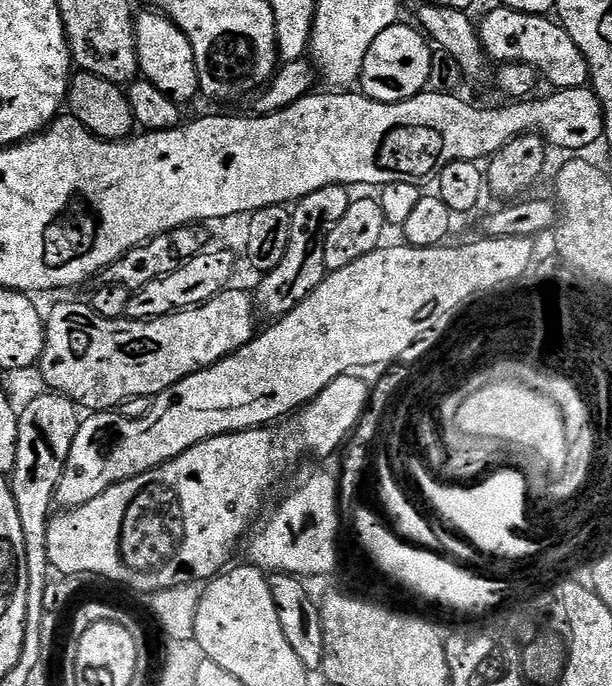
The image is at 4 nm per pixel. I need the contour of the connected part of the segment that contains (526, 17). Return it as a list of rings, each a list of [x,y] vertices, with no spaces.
[[[497,6],[493,12],[485,14],[481,20],[478,20],[478,31],[483,51],[493,56],[497,62],[507,62],[509,64],[528,64],[534,71],[538,72],[546,81],[549,80],[553,89],[564,88],[583,88],[589,83],[590,73],[588,71],[588,60],[582,54],[582,50],[574,42],[571,31],[565,28],[563,24],[547,15],[535,16],[529,12],[519,12],[513,8]]]

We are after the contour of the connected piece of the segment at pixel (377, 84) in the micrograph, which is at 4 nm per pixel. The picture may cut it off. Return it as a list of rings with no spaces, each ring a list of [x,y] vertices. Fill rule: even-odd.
[[[405,22],[391,24],[378,38],[364,59],[360,71],[358,88],[361,93],[379,103],[402,103],[412,99],[428,88],[428,79],[432,69],[434,48],[426,39],[425,33],[412,28]]]

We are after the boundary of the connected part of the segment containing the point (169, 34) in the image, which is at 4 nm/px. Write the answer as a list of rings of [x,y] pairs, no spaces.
[[[147,10],[135,19],[136,53],[143,77],[177,104],[190,101],[199,95],[200,75],[197,74],[196,56],[189,39],[172,20],[163,13]]]

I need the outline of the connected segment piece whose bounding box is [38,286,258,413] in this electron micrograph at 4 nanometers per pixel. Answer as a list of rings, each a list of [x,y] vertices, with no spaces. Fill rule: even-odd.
[[[236,286],[225,288],[223,292],[195,308],[154,317],[152,320],[107,320],[98,316],[87,303],[60,304],[46,316],[44,353],[40,355],[38,371],[48,387],[45,389],[68,397],[89,413],[111,412],[119,409],[125,401],[160,396],[167,388],[182,382],[190,374],[201,372],[246,346],[258,332],[255,311],[257,309],[254,307],[253,297],[251,300]]]

